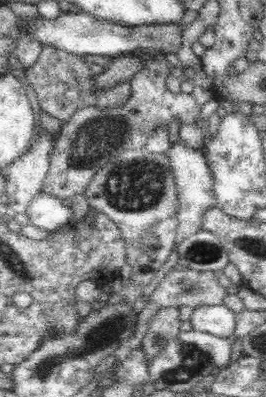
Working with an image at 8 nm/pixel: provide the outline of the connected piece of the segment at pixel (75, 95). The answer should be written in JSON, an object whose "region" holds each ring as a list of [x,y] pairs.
{"region":[[[43,45],[38,63],[32,69],[26,70],[30,87],[38,96],[40,108],[63,123],[70,120],[77,110],[84,107],[96,107],[99,111],[126,107],[126,103],[130,101],[130,95],[132,95],[128,84],[118,85],[116,89],[110,89],[110,91],[93,93],[91,91],[93,73],[89,66],[90,63],[83,63],[78,56],[72,53],[66,53],[66,51],[55,49],[50,45]]]}

